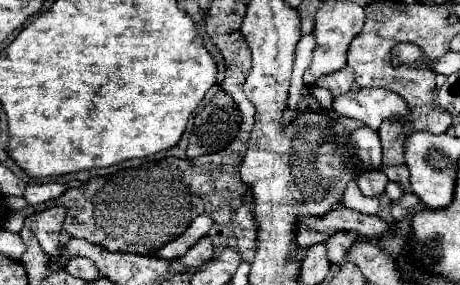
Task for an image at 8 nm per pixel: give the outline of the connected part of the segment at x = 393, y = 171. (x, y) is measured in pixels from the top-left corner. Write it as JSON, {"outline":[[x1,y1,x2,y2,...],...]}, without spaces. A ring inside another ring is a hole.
{"outline":[[381,166,379,170,385,172,389,180,401,184,405,192,411,192,411,186,409,186,409,172,407,172,405,166]]}

